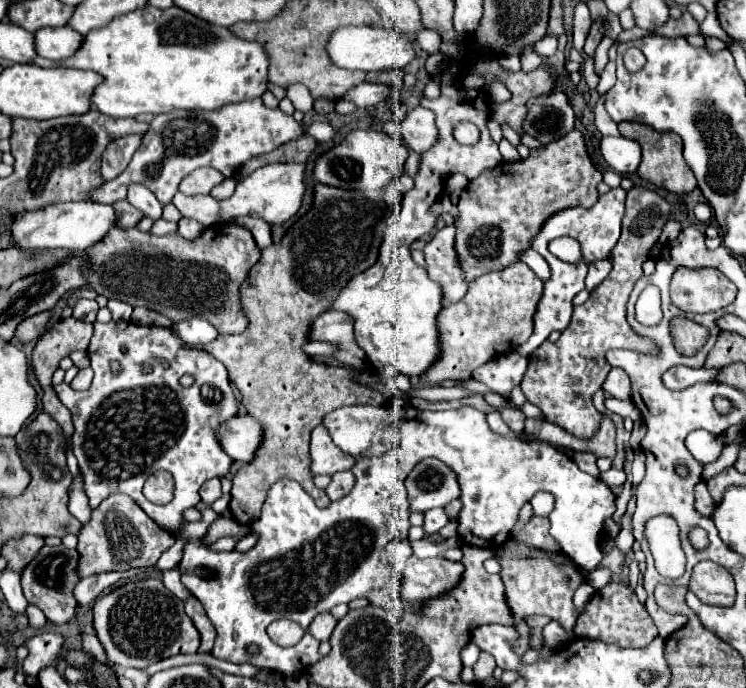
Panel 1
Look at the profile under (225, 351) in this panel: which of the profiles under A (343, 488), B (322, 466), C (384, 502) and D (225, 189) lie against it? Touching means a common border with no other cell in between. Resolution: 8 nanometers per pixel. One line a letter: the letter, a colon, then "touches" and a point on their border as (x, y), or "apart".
A: touches (327, 495)
B: touches (309, 450)
C: touches (302, 489)
D: apart

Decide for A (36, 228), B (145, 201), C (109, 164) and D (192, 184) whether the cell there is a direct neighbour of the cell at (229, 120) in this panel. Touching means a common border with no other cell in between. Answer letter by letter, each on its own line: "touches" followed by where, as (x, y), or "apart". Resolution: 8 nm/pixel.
A: touches (99, 202)
B: touches (147, 188)
C: touches (128, 162)
D: touches (197, 169)

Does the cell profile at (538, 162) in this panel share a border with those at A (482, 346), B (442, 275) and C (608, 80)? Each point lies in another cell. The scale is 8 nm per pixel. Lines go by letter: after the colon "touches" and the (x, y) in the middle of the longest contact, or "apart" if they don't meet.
A: touches (494, 270)
B: touches (457, 255)
C: apart

